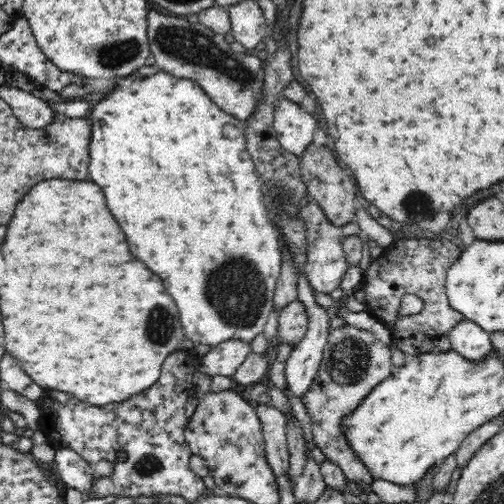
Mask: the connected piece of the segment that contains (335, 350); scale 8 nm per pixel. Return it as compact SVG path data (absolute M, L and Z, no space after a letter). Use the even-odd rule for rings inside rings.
M346 323L328 335L320 370L302 402L311 416L316 447L335 462L351 482L372 485L375 479L348 441L344 433L344 418L351 416L364 398L381 382L395 375L398 369L392 362L391 348L377 340L374 333L368 330L360 330Z

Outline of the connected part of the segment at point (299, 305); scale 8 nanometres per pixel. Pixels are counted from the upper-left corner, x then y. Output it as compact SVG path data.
M300 299L286 303L279 310L277 334L284 343L298 344L308 330L308 311Z

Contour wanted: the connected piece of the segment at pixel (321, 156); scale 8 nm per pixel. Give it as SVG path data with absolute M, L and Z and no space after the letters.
M316 143L307 146L299 157L301 162L301 178L306 183L307 192L310 200L318 203L324 210L327 218L335 226L344 226L350 220L354 220L355 211L354 200L358 191L354 178L349 176L340 167L340 163L336 161L336 156L327 145L316 145Z

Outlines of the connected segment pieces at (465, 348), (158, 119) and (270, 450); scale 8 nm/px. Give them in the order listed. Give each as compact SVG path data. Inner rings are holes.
M466 317L457 322L446 335L450 339L451 349L468 359L480 360L493 347L491 334Z
M164 70L151 76L132 73L114 77L113 88L103 93L96 104L91 105L87 115L90 123L88 180L94 180L104 190L110 212L114 214L116 222L124 230L132 254L164 280L168 292L178 302L184 334L194 344L206 344L211 347L232 339L252 342L254 336L264 332L268 314L274 307L275 290L280 276L281 254L277 228L273 223L273 214L268 208L268 196L261 181L262 175L247 149L243 122L212 102L196 80L178 78Z
M254 404L262 423L265 455L275 475L284 475L289 467L287 447L288 418L274 405Z

